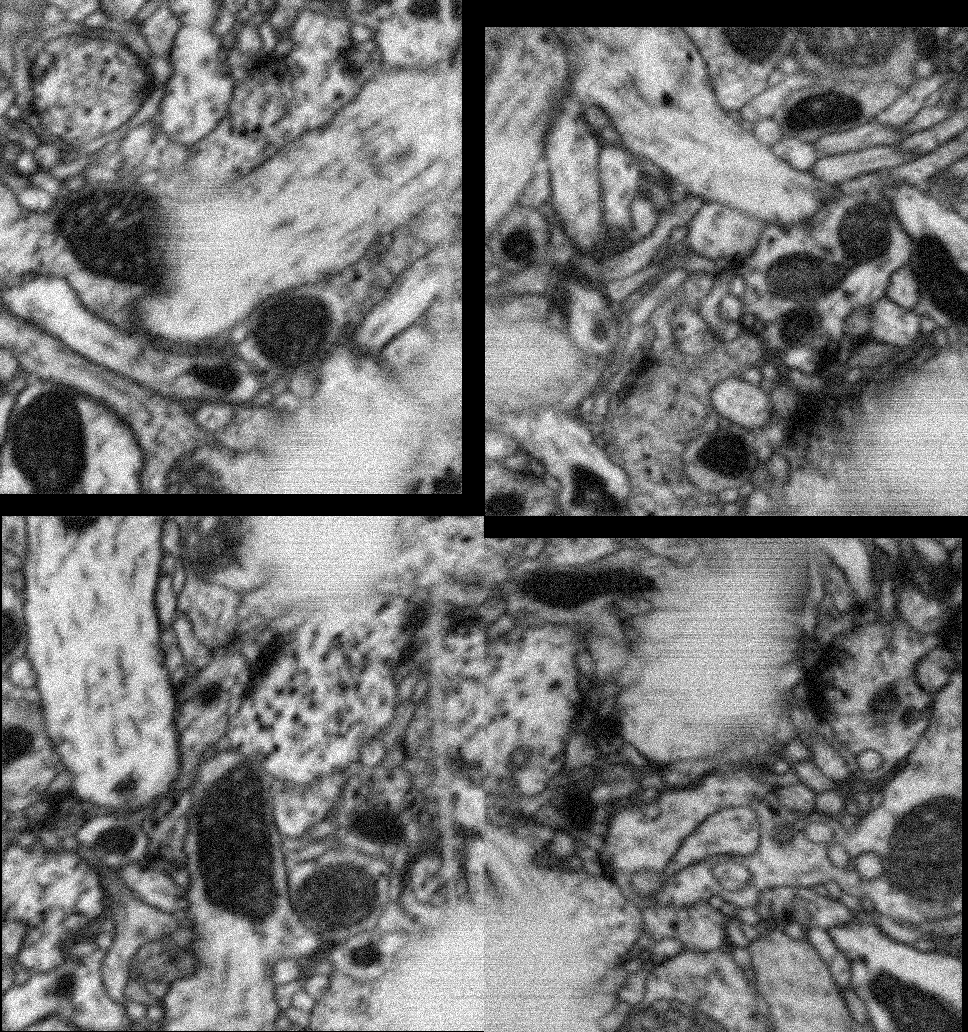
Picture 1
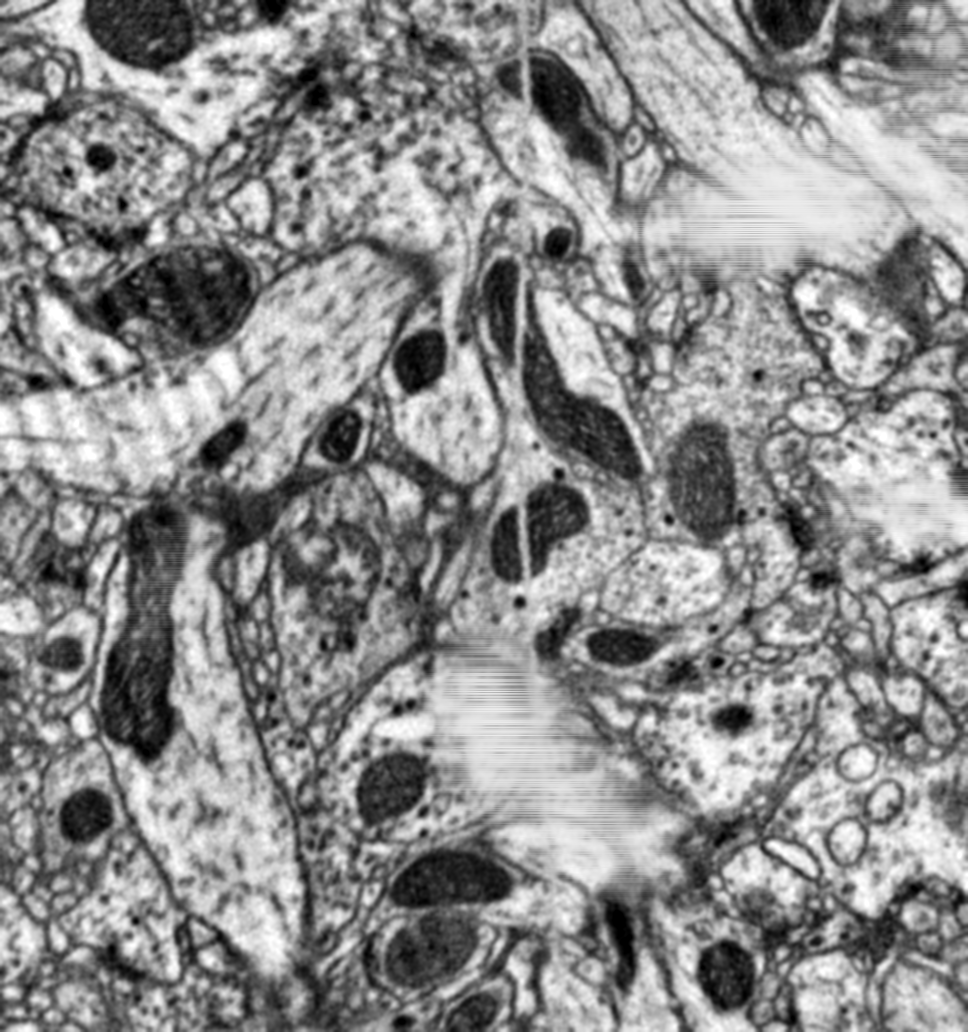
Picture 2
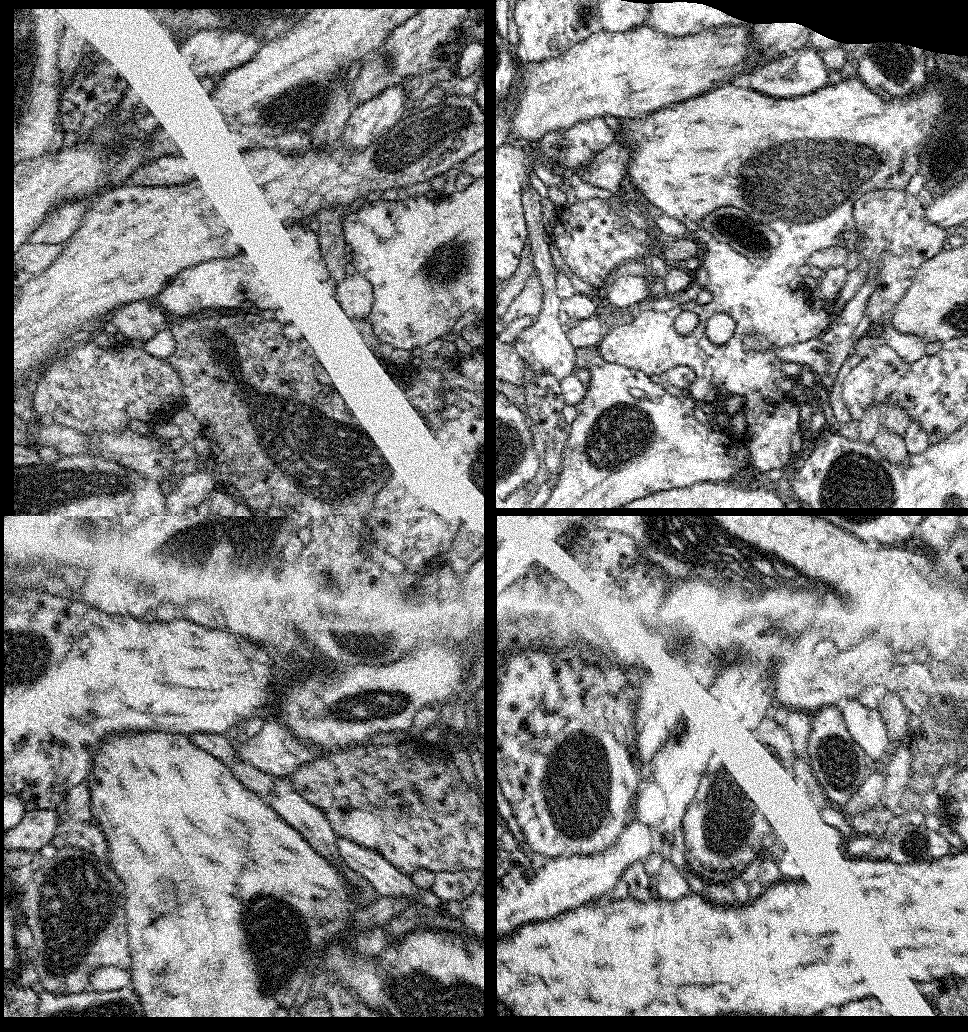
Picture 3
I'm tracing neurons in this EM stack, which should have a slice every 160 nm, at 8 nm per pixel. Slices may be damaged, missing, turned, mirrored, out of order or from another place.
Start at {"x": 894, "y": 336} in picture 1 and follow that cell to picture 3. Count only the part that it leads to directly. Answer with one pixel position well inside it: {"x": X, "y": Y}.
{"x": 367, "y": 121}

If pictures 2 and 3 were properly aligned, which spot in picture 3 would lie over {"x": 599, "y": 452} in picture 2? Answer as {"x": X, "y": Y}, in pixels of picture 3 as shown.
{"x": 283, "y": 528}

